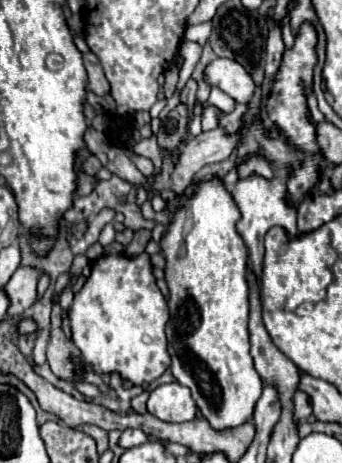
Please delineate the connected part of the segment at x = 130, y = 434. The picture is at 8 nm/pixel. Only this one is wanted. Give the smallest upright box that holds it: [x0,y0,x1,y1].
[120,429,148,447]

